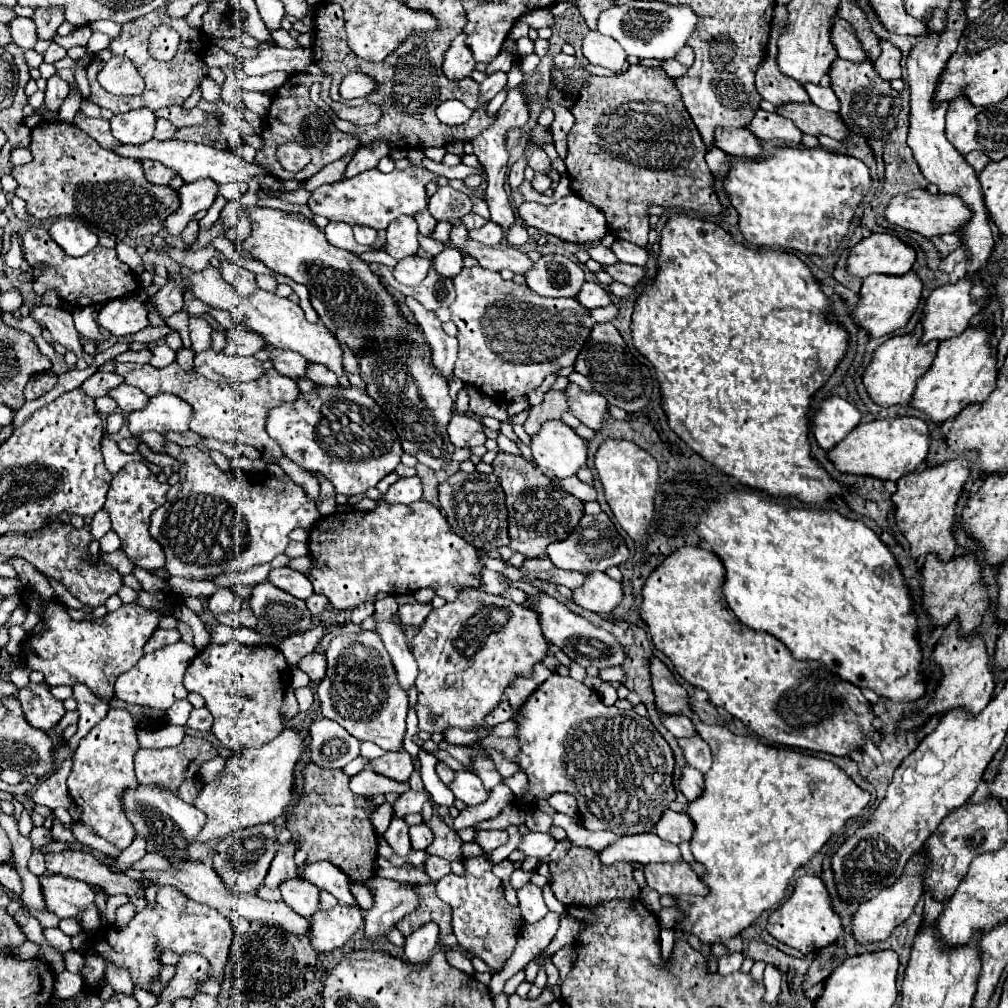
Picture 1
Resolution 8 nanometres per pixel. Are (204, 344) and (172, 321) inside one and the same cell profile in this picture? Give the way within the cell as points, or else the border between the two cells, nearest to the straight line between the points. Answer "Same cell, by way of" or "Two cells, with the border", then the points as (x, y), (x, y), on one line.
Two cells, with the border (190, 317), (189, 328), (192, 348)

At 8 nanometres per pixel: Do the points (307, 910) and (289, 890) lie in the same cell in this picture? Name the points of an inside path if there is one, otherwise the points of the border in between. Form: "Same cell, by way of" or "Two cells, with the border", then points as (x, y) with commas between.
Same cell, by way of (296, 899)

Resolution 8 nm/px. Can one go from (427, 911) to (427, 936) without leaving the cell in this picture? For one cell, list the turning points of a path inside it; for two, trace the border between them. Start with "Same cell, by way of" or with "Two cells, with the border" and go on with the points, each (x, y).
Two cells, with the border (405, 937), (410, 936), (412, 932), (419, 930), (424, 924), (428, 924), (428, 922), (435, 922), (439, 926), (439, 939)

